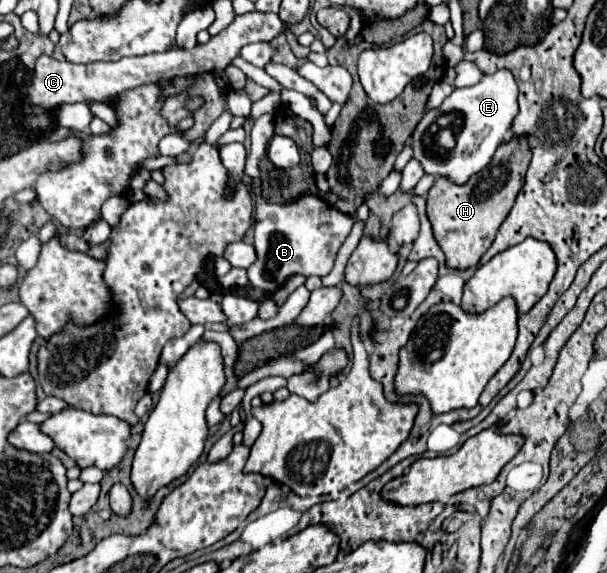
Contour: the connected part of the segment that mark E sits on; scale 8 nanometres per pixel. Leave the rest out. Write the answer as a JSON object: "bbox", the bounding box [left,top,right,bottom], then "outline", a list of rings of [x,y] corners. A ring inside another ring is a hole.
{"bbox":[413,70,517,184],"outline":[[[497,70],[495,74],[483,74],[483,78],[475,84],[475,86],[467,86],[467,88],[455,88],[439,108],[429,110],[423,120],[417,124],[415,132],[413,132],[413,148],[415,154],[413,158],[417,158],[425,172],[433,174],[433,176],[447,176],[451,178],[455,184],[465,184],[469,180],[469,176],[473,176],[475,172],[479,172],[481,168],[485,168],[491,160],[491,156],[495,154],[495,148],[505,140],[505,134],[513,122],[513,118],[517,116],[517,82],[513,78],[513,74],[509,70]],[[443,114],[459,114],[463,124],[459,128],[459,132],[455,134],[455,148],[447,150],[445,156],[437,156],[431,154],[423,142],[425,130]]]}

